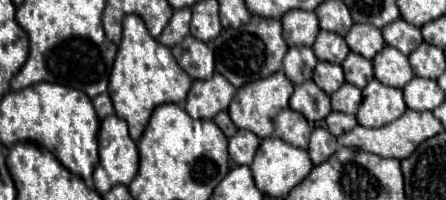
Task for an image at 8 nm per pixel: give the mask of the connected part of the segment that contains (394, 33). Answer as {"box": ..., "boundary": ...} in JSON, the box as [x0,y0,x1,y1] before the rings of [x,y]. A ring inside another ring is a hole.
{"box":[381,19,423,55],"boundary":[[[405,19],[393,21],[393,25],[387,25],[381,33],[387,45],[399,49],[405,55],[409,55],[413,49],[417,49],[423,43],[421,31],[415,25],[407,23]]]}

